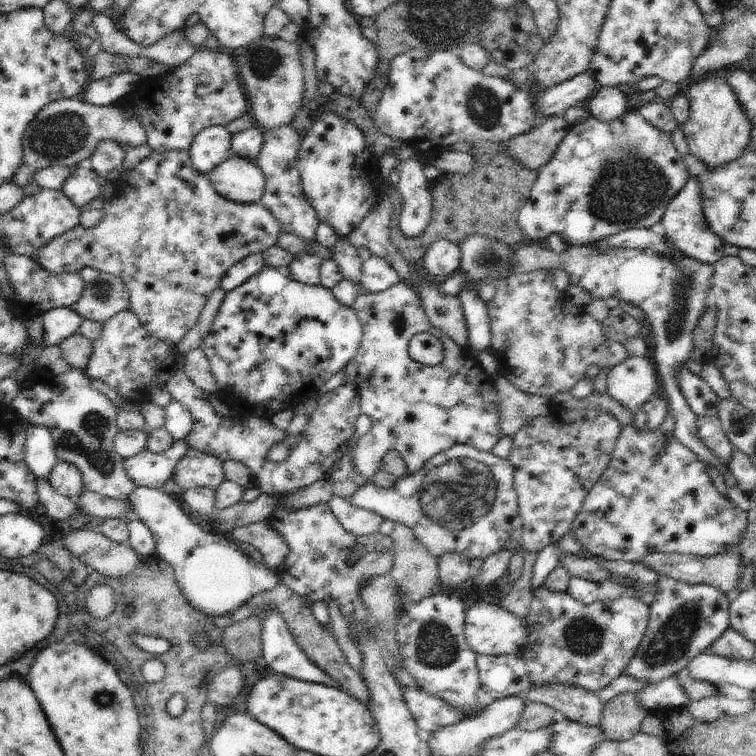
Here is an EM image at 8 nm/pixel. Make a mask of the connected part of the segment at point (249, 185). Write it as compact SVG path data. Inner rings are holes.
M230 155L207 175L216 192L227 201L256 203L264 192L264 175L252 159Z

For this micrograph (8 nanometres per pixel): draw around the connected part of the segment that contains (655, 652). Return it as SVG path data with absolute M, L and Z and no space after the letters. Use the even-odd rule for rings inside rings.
M660 575L659 592L649 605L651 613L646 632L636 654L623 674L637 681L656 684L670 677L681 676L687 664L717 639L729 626L729 604L732 595L706 585L689 585Z

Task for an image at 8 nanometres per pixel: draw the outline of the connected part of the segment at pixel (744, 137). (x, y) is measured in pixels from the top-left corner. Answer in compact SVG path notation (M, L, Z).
M711 74L708 78L694 83L688 90L688 100L689 117L682 130L689 146L689 153L704 162L710 172L738 160L750 142L754 127L726 77L723 74Z

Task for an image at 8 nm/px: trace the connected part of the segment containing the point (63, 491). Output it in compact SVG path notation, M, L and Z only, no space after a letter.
M59 462L56 464L47 481L52 485L52 488L56 489L56 492L69 498L75 504L86 492L82 473L76 466L68 463Z

